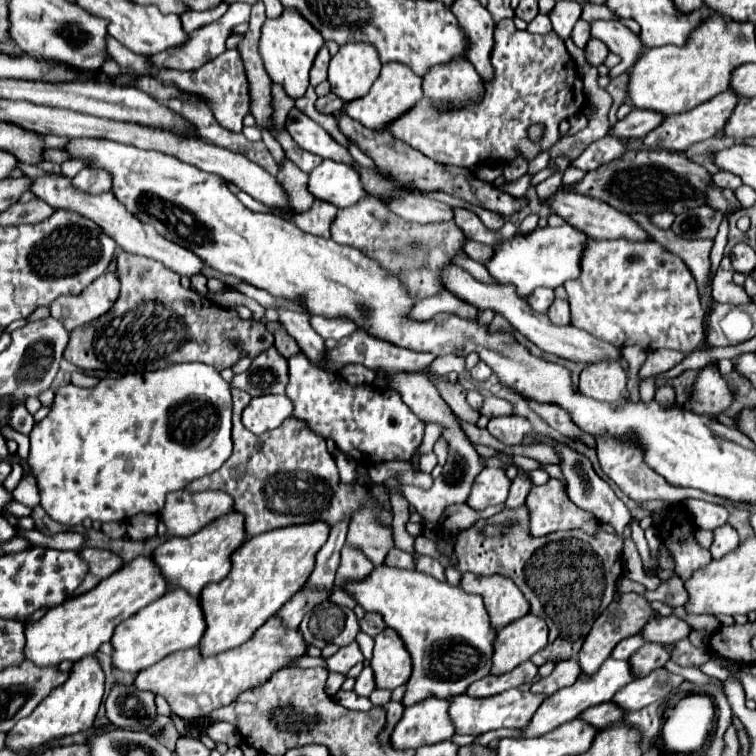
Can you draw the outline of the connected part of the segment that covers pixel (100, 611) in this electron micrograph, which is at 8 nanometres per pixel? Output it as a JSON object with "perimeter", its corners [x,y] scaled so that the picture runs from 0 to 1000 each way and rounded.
{"perimeter":[[[183,737],[167,745],[148,763],[135,769],[130,776],[111,787],[93,790],[85,800],[66,806],[53,821],[32,827],[32,874],[50,882],[77,882],[82,874],[103,874],[116,864],[127,864],[135,851],[143,851],[151,829],[206,795],[220,784],[220,769],[204,747],[201,737]]]}

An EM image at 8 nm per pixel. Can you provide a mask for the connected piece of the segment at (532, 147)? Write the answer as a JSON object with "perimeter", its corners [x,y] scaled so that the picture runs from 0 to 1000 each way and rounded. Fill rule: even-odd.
{"perimeter":[[[677,25],[659,28],[653,46],[648,73],[653,102],[648,110],[640,110],[638,131],[608,144],[585,144],[566,128],[558,128],[545,144],[521,157],[511,173],[587,218],[624,221],[656,213],[675,216],[688,205],[696,213],[704,213],[712,202],[728,200],[738,187],[738,163],[775,144],[770,104],[762,99],[757,73],[733,41],[704,46],[683,38]],[[704,163],[722,165],[714,189],[704,189],[696,179],[696,171]]]}

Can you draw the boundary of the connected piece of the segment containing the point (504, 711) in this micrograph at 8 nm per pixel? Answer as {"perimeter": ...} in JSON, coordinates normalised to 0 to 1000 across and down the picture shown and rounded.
{"perimeter":[[[672,911],[653,922],[638,922],[638,925],[627,925],[627,922],[611,917],[611,919],[593,925],[593,930],[595,930],[593,943],[595,943],[595,951],[598,951],[606,972],[638,972],[643,967],[664,964],[664,962],[672,962],[672,964],[693,962],[704,951],[704,946],[712,938],[717,925],[720,922],[706,919],[701,914],[688,914],[688,911]]]}

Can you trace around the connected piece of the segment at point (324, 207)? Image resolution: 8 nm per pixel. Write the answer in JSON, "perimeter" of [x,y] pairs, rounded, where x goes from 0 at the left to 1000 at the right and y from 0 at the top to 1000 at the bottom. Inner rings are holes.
{"perimeter":[[[418,263],[410,279],[394,282],[394,284],[389,287],[389,295],[403,308],[435,316],[438,313],[437,292],[442,290],[444,279],[447,279],[444,271]]]}

